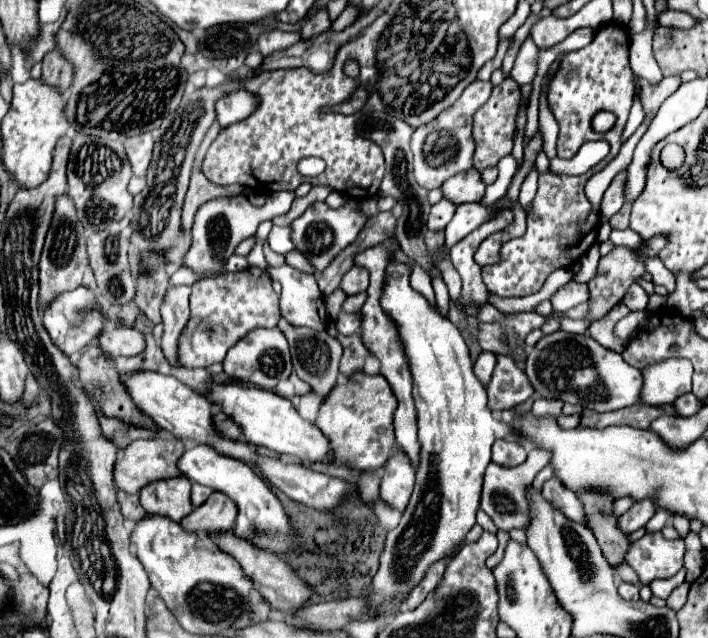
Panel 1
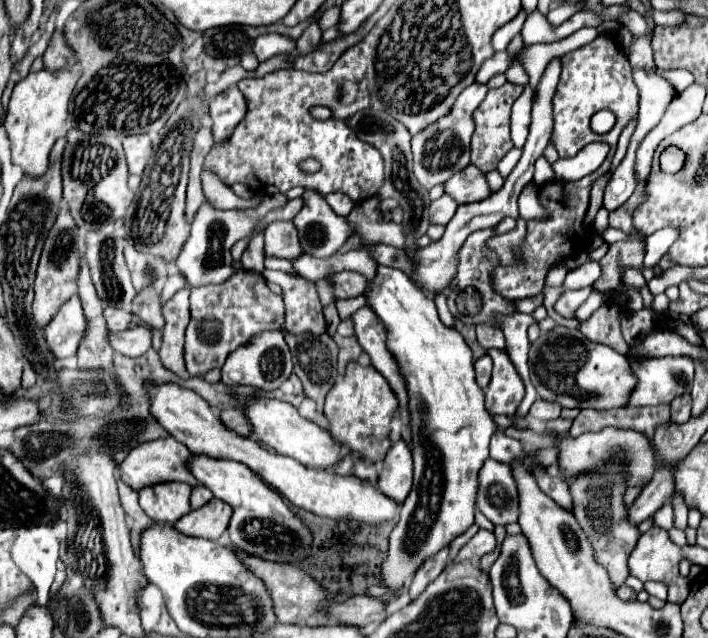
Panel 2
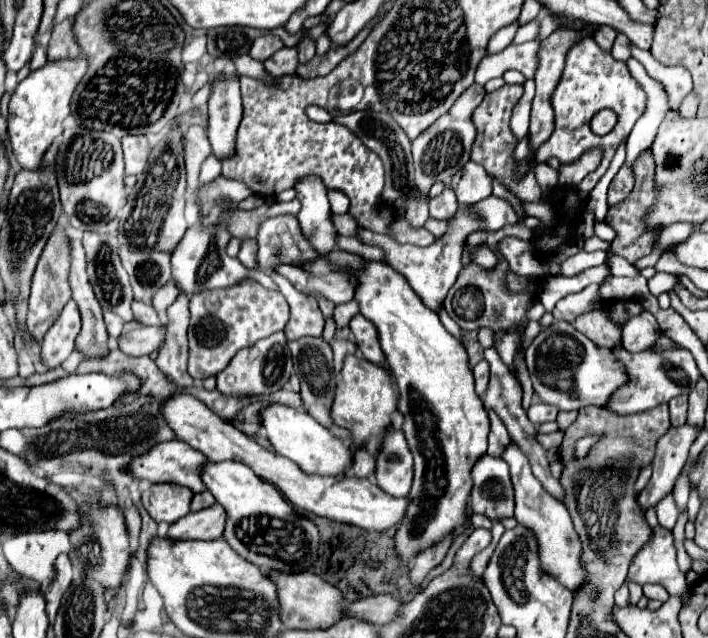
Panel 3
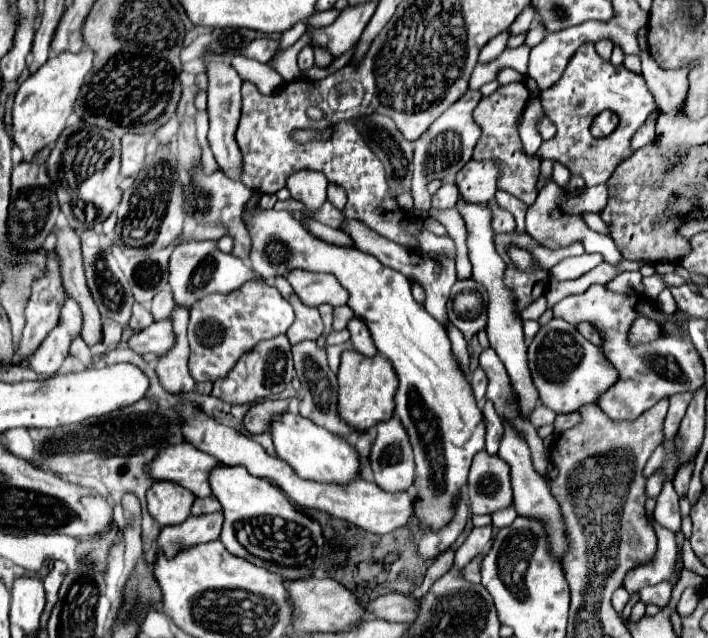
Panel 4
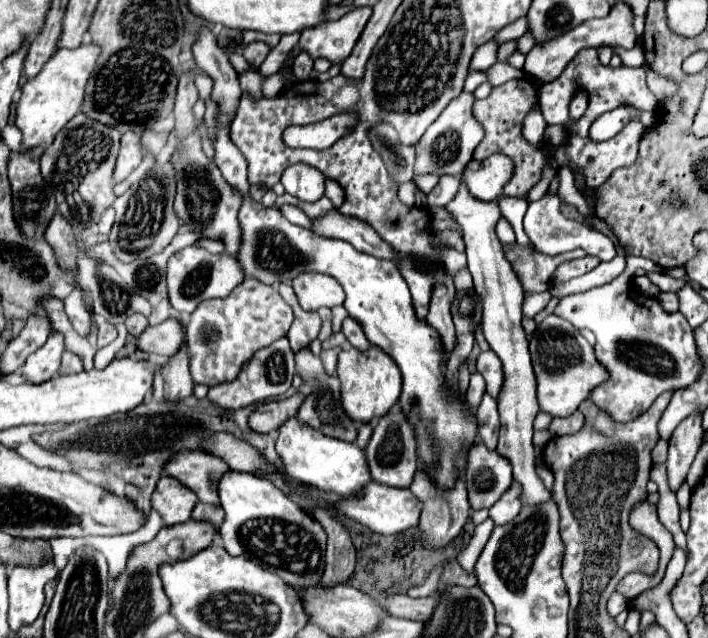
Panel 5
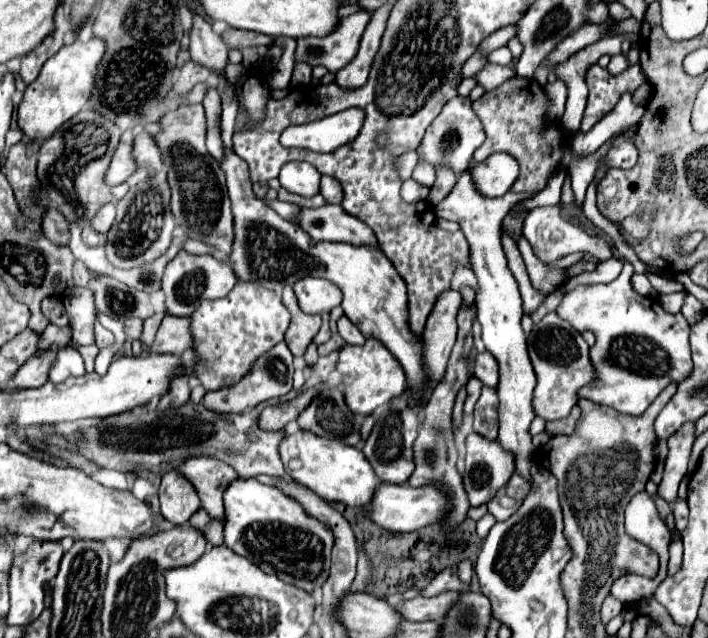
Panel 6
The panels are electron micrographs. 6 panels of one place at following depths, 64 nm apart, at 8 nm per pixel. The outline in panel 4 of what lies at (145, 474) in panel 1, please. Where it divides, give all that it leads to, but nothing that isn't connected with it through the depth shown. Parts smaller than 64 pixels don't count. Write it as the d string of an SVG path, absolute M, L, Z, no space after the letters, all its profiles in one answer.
M192 444L164 448L148 466L156 480L172 480L198 498L212 496L208 484L208 472L212 472L212 468L218 468L218 460L196 450Z

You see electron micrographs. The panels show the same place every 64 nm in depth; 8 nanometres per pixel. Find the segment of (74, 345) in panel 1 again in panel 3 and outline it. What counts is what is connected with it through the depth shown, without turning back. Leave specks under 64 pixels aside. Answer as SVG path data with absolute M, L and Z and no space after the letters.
M70 300L42 340L40 362L50 370L60 366L72 354L78 332L80 332L80 312L76 302Z

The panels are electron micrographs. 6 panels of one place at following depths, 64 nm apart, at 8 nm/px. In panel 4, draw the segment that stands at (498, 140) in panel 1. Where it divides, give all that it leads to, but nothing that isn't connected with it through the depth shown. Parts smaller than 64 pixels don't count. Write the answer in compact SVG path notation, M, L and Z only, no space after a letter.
M512 82L500 86L488 98L482 98L474 110L474 120L482 128L482 136L474 148L476 160L484 160L488 156L498 158L504 164L504 174L498 180L498 188L520 198L524 204L530 206L530 192L534 192L538 174L540 174L540 160L536 156L526 156L520 136L518 136L518 120L530 100L530 90L524 82Z

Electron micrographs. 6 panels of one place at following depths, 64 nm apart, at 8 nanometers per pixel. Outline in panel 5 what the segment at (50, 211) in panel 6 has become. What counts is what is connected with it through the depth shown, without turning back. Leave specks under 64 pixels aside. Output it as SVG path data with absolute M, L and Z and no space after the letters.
M56 212L56 216L52 216L52 220L48 222L44 238L48 240L48 244L52 244L56 258L60 260L60 268L74 270L76 258L78 258L76 238L74 238L72 226L64 220L64 216L60 212Z

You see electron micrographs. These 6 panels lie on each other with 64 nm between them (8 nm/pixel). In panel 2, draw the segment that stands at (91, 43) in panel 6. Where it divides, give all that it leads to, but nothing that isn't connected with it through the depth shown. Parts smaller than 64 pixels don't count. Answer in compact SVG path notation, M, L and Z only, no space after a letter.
M72 66L72 72L30 72L24 80L20 80L12 92L4 128L10 138L12 162L18 164L24 174L42 176L48 170L48 154L54 142L66 134L64 120L68 116L70 94L80 78L80 66Z

